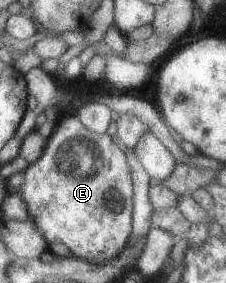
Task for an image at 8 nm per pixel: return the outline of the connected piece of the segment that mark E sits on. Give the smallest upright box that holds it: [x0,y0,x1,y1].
[18,116,132,264]

